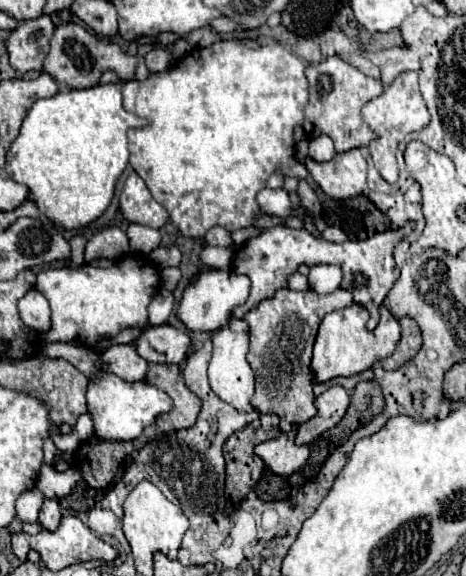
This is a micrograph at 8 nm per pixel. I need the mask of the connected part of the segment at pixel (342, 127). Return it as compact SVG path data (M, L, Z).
M328 56L320 64L312 64L306 68L306 78L310 84L310 104L306 108L304 132L308 136L326 134L334 140L336 152L348 152L352 148L368 146L374 138L370 126L362 120L362 106L384 92L384 86L376 78L364 76L358 68L350 66L338 56Z

